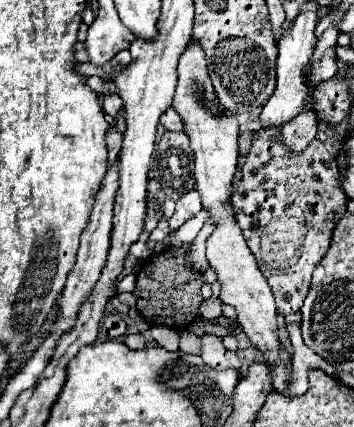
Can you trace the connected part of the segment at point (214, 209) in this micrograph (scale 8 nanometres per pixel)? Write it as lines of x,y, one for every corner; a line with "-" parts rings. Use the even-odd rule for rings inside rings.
190,39
188,47
178,61
178,85
174,93
172,107
178,111
184,123
184,133
190,139
194,151
194,179
196,191
202,199
202,209
208,213
208,221
214,221
214,231
206,241
206,259
218,275
222,285
220,299
236,309
236,321
242,331
248,335
254,347
264,353
264,359
272,363
274,371
274,389
284,393
286,375
290,371
292,357
288,351
282,351
282,343
276,333
276,303
272,291
252,259
252,251
244,243
240,225
236,223
236,211
232,211
232,179
238,163
238,117
228,111
208,111
208,103
214,103
214,87
206,69
206,55
198,39

